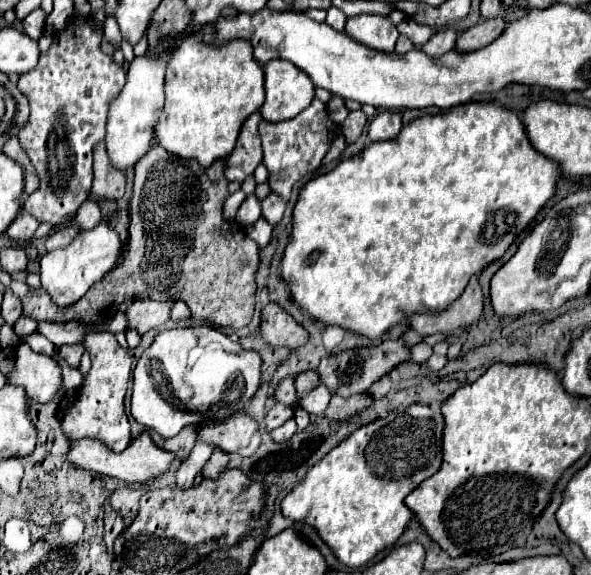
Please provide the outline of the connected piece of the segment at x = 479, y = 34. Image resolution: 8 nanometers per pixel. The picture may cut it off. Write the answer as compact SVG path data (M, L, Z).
M481 20L479 24L465 30L457 38L455 50L465 54L465 52L475 52L479 48L485 48L487 44L491 44L493 40L497 40L501 36L503 28L505 28L503 20Z

